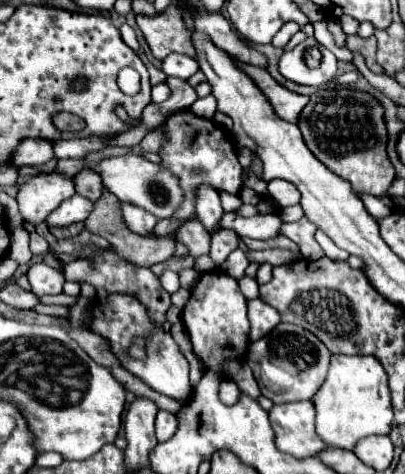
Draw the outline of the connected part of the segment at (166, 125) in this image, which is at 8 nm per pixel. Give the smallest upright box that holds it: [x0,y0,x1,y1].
[156,108,242,220]

